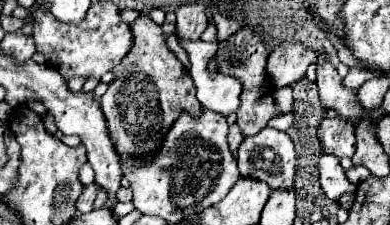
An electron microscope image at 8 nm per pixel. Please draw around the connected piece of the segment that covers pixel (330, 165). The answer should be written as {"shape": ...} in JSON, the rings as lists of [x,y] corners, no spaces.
{"shape":[[[321,154],[319,162],[317,162],[317,170],[319,170],[321,188],[327,198],[339,200],[343,194],[347,194],[347,192],[353,194],[357,190],[357,186],[345,178],[345,170],[341,168],[337,156]]]}

